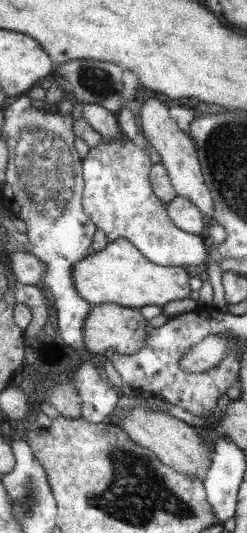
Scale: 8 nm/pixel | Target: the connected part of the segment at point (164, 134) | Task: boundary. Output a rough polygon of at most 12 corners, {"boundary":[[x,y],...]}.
{"boundary":[[143,100],[140,138],[159,155],[176,196],[213,220],[194,142],[167,106]]}

